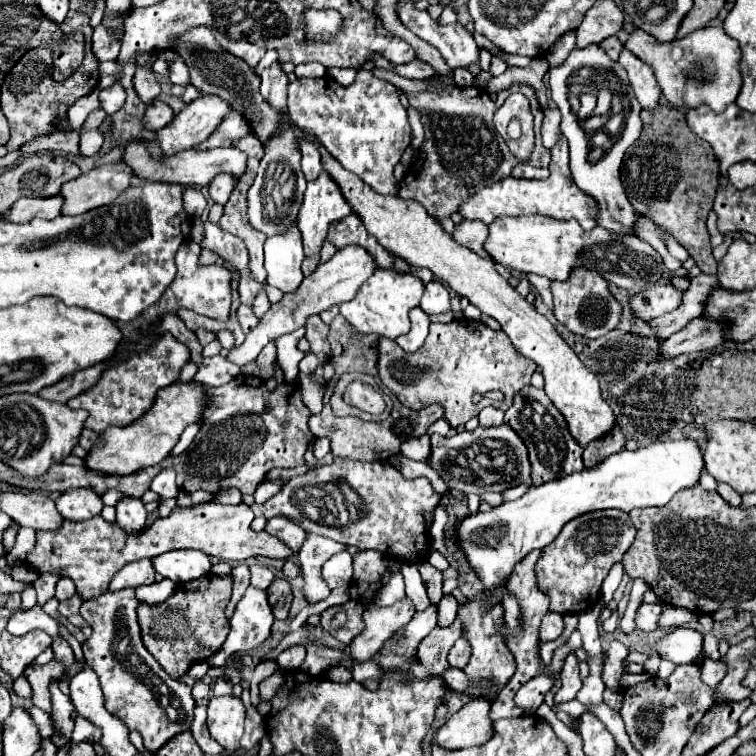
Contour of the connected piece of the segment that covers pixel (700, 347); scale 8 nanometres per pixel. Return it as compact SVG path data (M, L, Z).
M698 317L688 327L662 341L658 347L658 355L664 359L674 359L684 353L708 351L722 343L724 337L720 337L720 329L716 329L716 325L708 325L708 321L700 321Z

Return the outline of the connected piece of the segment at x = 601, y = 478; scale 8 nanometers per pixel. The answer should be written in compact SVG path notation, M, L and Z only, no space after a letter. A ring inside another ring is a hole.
M692 439L660 441L660 443L656 441L656 443L650 443L646 447L638 447L634 451L622 449L620 453L614 453L614 455L606 457L604 461L594 465L592 469L584 469L584 471L578 471L578 473L554 479L554 481L546 481L546 483L542 483L538 487L532 485L516 501L508 501L508 503L502 503L502 505L486 511L486 513L476 513L476 515L470 515L470 517L462 519L462 523L458 525L460 547L464 549L470 567L484 581L485 588L494 589L498 587L502 591L503 599L501 603L504 607L505 623L514 634L518 634L522 632L520 610L516 598L510 595L507 590L507 584L514 565L520 559L524 559L534 549L542 549L542 547L550 545L554 541L556 533L560 533L564 523L568 523L572 517L578 517L578 515L590 513L590 511L598 511L598 509L612 509L612 507L628 513L628 511L632 511L636 507L666 505L678 491L690 489L692 485L698 485L702 469L704 469L702 451L700 451L698 443L692 441Z

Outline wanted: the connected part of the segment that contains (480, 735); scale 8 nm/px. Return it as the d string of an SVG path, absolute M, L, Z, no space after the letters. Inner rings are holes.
M480 699L468 701L460 711L438 727L432 735L432 745L442 749L466 749L478 747L492 737L492 721L488 717L490 703Z

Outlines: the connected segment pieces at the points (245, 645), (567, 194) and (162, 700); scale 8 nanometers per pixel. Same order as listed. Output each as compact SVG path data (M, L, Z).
M250 585L244 597L238 601L236 611L230 619L228 639L212 657L206 659L206 663L224 665L228 657L234 657L234 653L256 649L268 639L272 623L274 623L274 617L266 599L266 591L254 589Z
M560 133L558 143L552 147L552 161L550 161L550 177L544 181L526 181L526 179L514 179L514 177L506 177L500 179L498 183L486 185L480 191L476 191L474 195L466 197L460 207L458 213L464 219L478 219L482 223L492 223L496 217L500 215L544 215L544 217L552 217L552 219L578 219L580 225L584 229L594 229L596 227L596 201L592 201L586 193L580 193L580 189L576 189L570 169L568 169L568 141L566 137Z
M134 589L104 593L84 601L80 615L92 627L92 635L82 645L82 651L86 663L92 665L100 679L106 709L128 729L136 729L144 739L144 747L150 753L156 753L174 735L190 729L194 699L192 689L186 683L172 679L142 645L136 607L138 599L134 597Z

